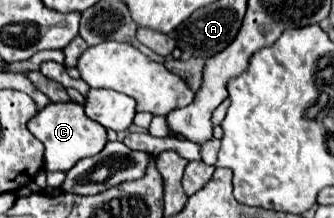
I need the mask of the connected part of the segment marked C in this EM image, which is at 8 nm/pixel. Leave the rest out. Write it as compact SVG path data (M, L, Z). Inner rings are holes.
M61 102L61 104L47 104L43 110L39 110L27 124L29 132L43 142L45 146L45 156L43 156L43 168L47 172L65 172L73 164L77 164L81 158L95 156L101 152L101 148L107 142L105 128L91 120L85 112L83 106L77 102Z

